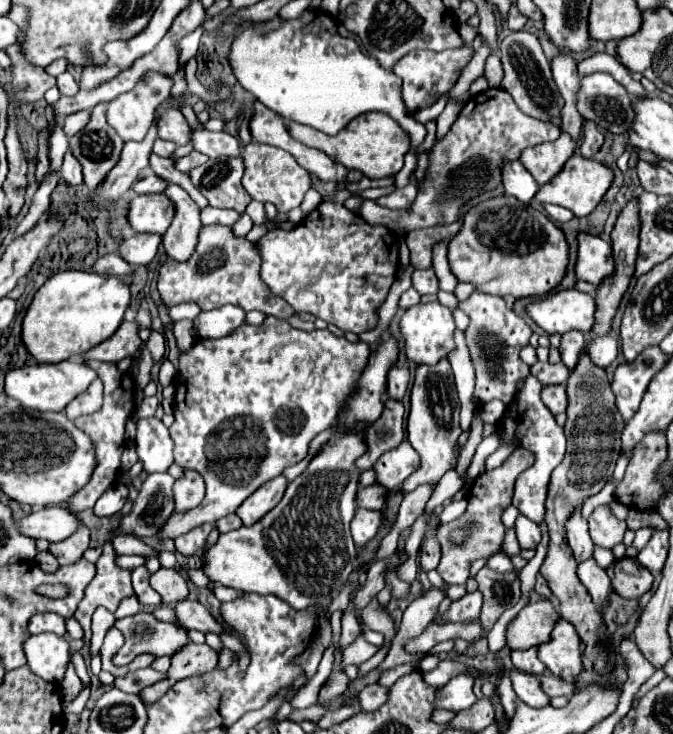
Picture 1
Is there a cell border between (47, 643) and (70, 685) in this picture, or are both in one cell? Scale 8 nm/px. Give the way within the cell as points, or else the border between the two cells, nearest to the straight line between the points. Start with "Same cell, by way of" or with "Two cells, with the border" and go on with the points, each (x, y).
Two cells, with the border (58, 684), (60, 684), (60, 681), (62, 681), (62, 679), (64, 679), (67, 666), (69, 666), (70, 662)

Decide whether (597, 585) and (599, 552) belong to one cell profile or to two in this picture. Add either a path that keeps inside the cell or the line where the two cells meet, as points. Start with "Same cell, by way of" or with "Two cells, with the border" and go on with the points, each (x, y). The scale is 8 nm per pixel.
Two cells, with the border (593, 557), (594, 559), (596, 559), (596, 563), (599, 563), (600, 567), (603, 567), (606, 570)

